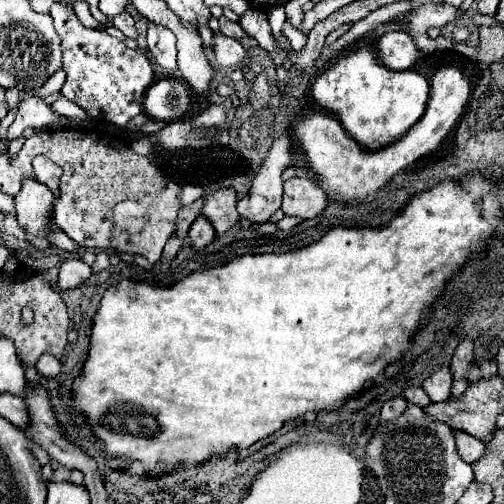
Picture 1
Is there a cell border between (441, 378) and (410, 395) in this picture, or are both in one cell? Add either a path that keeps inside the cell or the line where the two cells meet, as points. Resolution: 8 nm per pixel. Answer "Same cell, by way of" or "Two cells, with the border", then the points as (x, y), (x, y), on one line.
Two cells, with the border (422, 385), (423, 390), (430, 396), (430, 399), (433, 402)

